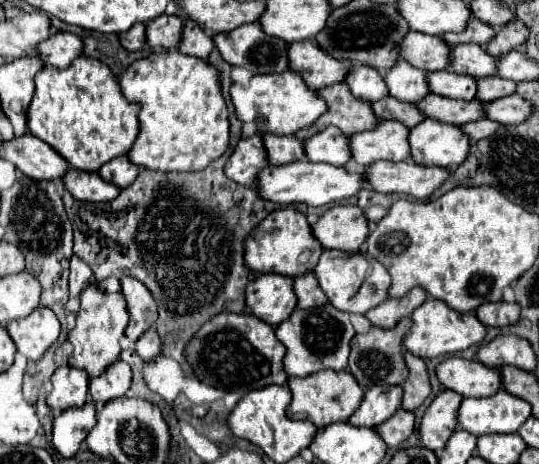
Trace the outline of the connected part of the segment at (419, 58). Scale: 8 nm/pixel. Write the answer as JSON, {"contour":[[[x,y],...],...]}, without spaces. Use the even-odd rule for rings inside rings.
{"contour":[[[409,32],[399,44],[399,56],[425,72],[435,72],[427,68],[447,68],[449,52],[451,46],[443,44],[439,36],[423,36],[421,32]]]}

